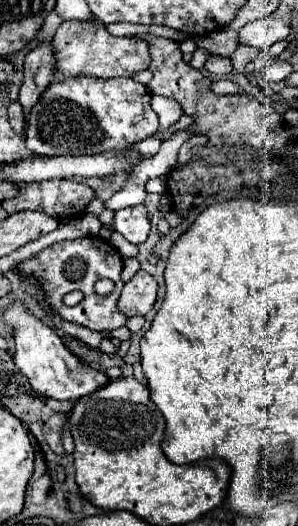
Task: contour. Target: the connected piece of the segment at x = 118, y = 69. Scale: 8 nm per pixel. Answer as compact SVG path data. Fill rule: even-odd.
M99 19L89 21L63 21L53 37L55 59L57 59L57 79L93 75L93 77L131 77L137 71L149 67L149 45L137 37L115 37Z

